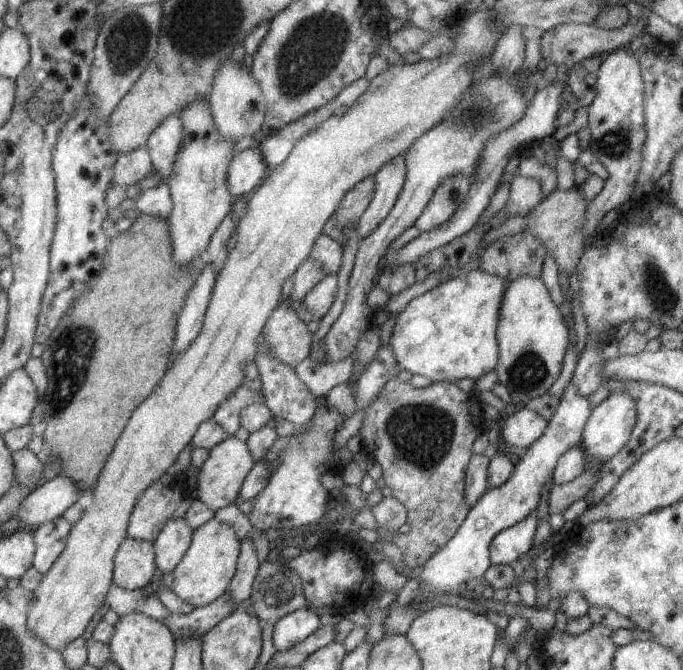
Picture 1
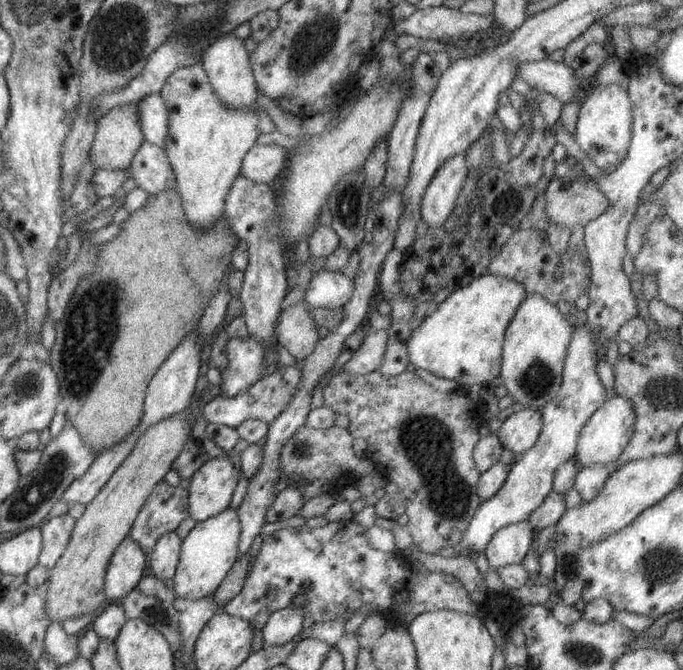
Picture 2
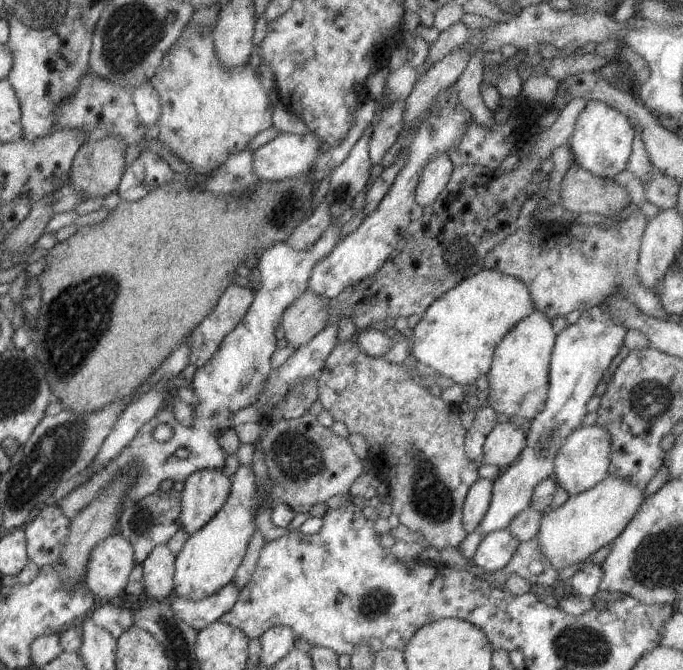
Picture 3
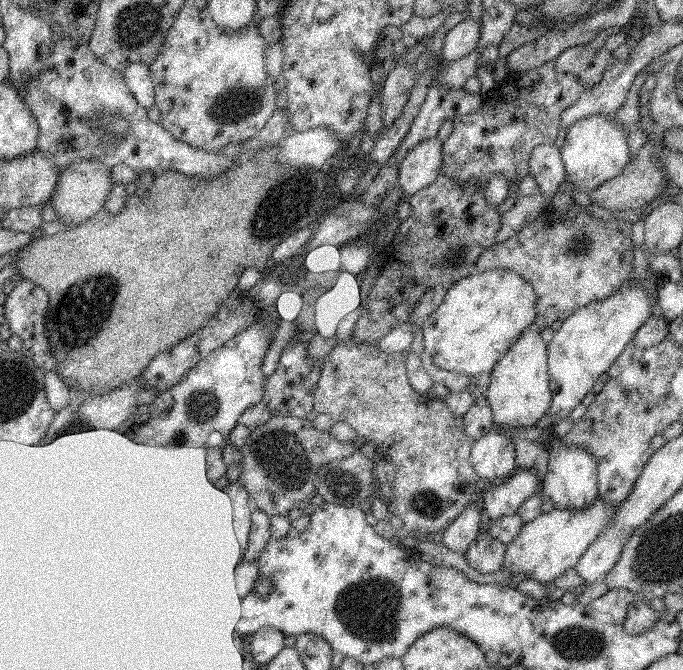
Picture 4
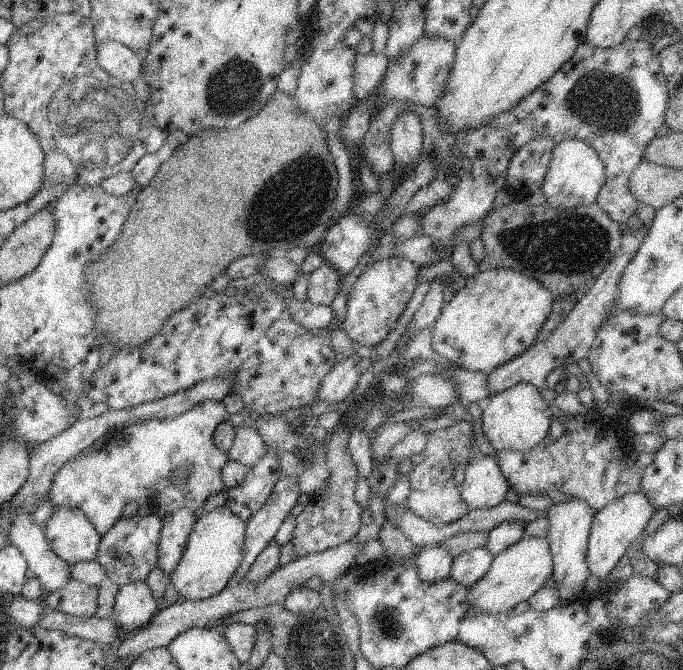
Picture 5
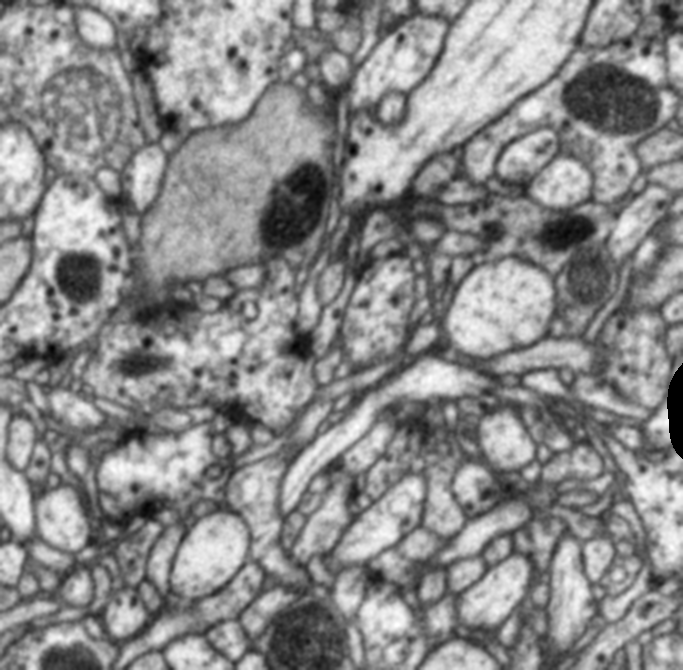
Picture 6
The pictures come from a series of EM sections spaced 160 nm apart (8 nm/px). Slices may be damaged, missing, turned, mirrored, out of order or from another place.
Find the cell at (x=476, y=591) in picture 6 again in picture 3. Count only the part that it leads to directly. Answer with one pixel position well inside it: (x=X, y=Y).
(x=569, y=535)

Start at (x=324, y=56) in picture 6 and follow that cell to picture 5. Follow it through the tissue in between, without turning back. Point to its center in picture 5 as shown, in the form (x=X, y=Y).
(x=369, y=70)

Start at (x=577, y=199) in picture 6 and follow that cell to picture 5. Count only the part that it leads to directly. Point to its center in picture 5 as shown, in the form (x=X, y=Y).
(x=574, y=178)

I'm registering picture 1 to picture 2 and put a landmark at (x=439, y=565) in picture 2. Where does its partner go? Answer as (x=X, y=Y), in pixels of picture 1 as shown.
(x=434, y=571)

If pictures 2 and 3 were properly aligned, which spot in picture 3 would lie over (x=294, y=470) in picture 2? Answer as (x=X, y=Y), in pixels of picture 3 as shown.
(x=297, y=470)

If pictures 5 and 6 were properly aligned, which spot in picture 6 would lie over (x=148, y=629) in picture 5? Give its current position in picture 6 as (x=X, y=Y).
(x=143, y=626)

